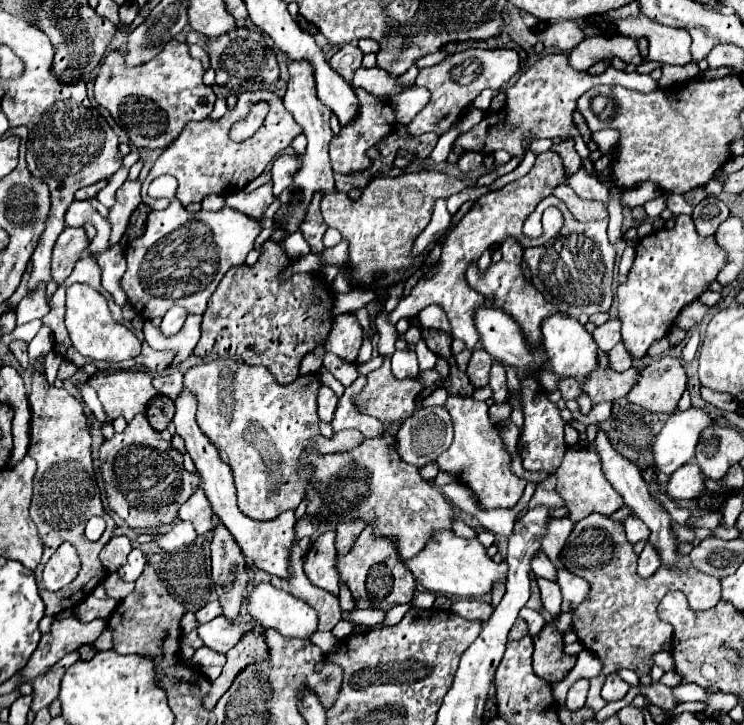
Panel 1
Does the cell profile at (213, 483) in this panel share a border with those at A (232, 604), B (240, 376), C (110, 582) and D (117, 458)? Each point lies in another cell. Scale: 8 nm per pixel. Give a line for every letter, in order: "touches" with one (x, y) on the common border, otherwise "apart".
A: touches (233, 539)
B: touches (239, 507)
C: apart
D: touches (200, 478)

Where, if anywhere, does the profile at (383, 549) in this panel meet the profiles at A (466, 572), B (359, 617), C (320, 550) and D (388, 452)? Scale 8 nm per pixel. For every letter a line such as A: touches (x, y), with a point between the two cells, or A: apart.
A: touches (409, 571)
B: touches (370, 608)
C: touches (337, 570)
D: touches (388, 538)

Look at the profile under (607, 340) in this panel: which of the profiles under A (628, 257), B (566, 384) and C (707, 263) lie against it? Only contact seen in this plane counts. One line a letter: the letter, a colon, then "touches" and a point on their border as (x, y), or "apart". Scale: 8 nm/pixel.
A: apart
B: apart
C: touches (620, 329)

